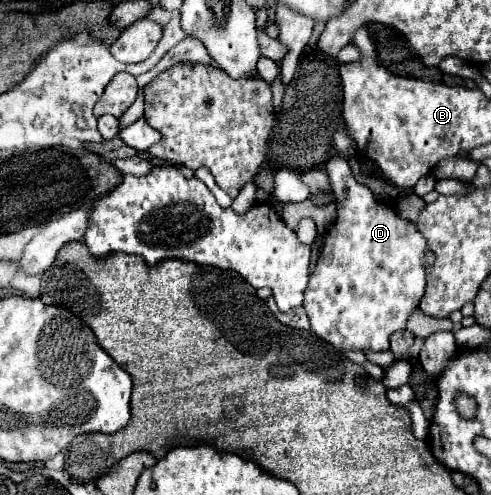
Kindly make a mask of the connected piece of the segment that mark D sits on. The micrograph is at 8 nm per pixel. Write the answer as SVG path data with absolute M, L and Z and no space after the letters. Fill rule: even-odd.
M340 155L330 157L324 169L332 181L334 195L338 201L338 219L328 231L320 259L314 267L314 273L310 275L304 309L308 313L312 331L330 345L338 349L356 349L356 351L364 349L388 351L390 349L388 337L394 331L406 329L410 313L418 307L424 295L426 287L424 265L432 261L432 253L428 251L428 247L424 247L426 245L424 237L420 235L420 231L412 221L400 219L392 205L378 203L372 191L354 179L350 165L344 157Z

